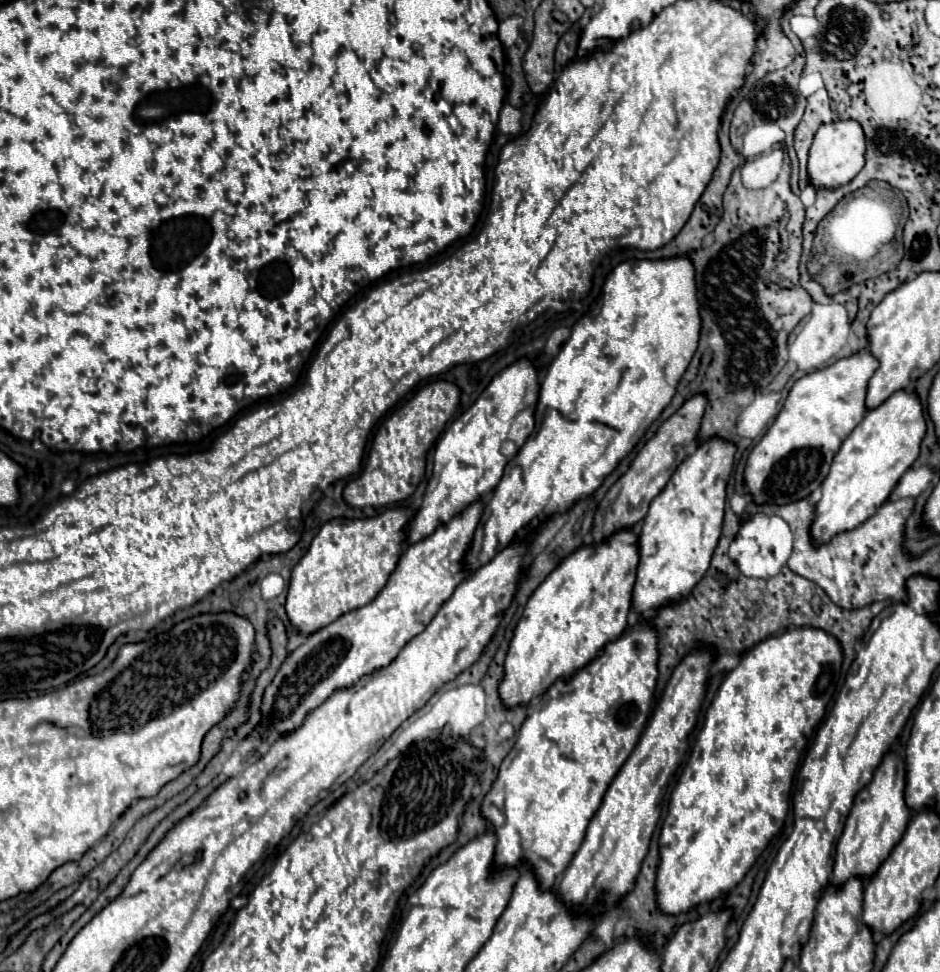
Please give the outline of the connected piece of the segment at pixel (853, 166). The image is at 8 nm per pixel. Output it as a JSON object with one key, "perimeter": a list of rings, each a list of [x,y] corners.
{"perimeter":[[[840,119],[840,121],[824,123],[816,131],[814,143],[810,147],[810,159],[808,159],[810,181],[816,187],[830,187],[830,189],[846,185],[864,167],[864,153],[866,153],[866,137],[864,137],[862,125],[858,121]]]}

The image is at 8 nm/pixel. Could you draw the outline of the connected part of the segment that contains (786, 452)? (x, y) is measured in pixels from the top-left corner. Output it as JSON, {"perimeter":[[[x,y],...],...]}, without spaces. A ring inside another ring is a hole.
{"perimeter":[[[864,349],[794,383],[782,411],[746,461],[744,481],[756,503],[792,503],[822,485],[842,441],[868,411],[866,389],[876,369],[878,359]]]}

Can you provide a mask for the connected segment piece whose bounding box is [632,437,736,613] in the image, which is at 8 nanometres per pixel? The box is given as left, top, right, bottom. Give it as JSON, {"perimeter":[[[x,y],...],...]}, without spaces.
{"perimeter":[[[722,437],[710,439],[710,443],[698,445],[698,449],[690,457],[686,457],[684,463],[678,465],[678,469],[670,477],[670,483],[664,487],[664,491],[650,503],[650,511],[644,517],[640,527],[640,541],[638,541],[640,565],[638,565],[638,577],[632,593],[632,603],[638,613],[648,611],[650,607],[660,607],[670,601],[678,601],[686,597],[690,589],[704,577],[722,531],[726,485],[734,467],[734,453],[736,453],[736,445]]]}

